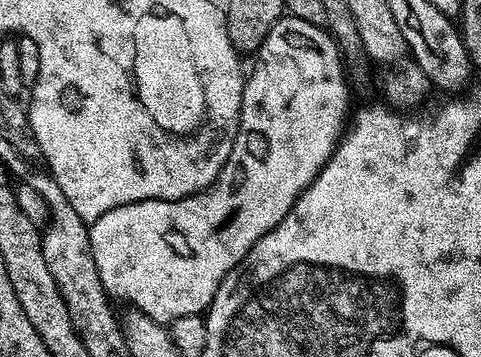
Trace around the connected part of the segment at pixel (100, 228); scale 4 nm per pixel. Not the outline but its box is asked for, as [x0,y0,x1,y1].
[90,16,350,322]

